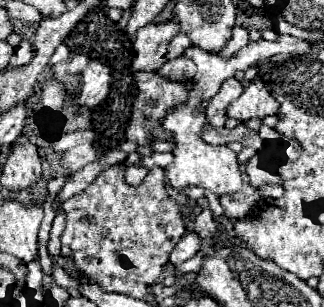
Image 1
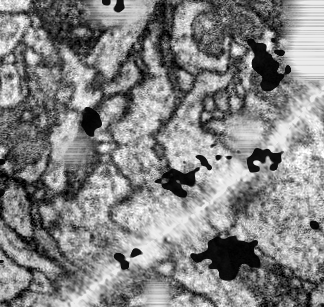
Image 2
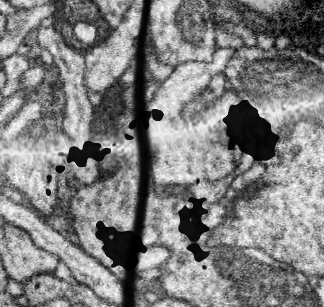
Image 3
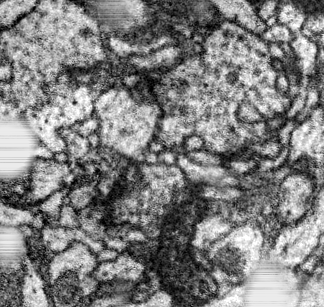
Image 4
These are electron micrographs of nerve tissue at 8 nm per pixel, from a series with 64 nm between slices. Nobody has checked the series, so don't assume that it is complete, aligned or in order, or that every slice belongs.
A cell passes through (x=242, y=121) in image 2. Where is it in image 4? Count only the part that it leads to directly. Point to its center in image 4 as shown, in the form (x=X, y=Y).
(x=48, y=175)

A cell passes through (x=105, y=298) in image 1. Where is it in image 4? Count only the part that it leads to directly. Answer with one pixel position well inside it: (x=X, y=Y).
(x=231, y=4)

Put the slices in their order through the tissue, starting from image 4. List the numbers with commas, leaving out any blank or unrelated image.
4, 1, 3, 2

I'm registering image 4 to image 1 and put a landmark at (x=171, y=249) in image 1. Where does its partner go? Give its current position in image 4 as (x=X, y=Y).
(x=184, y=60)

